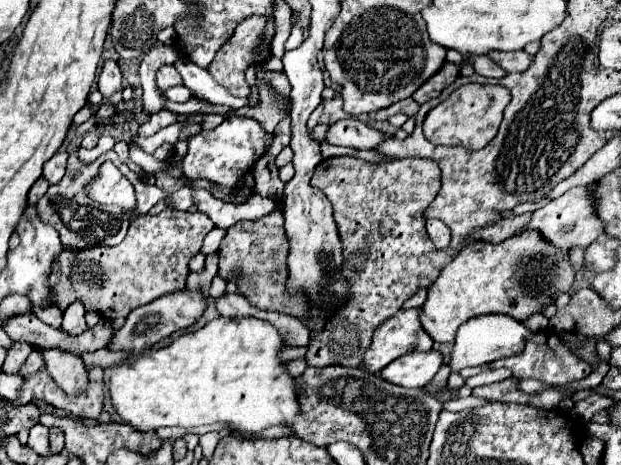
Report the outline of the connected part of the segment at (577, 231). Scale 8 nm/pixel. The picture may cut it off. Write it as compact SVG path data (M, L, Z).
M573 187L561 197L553 199L541 209L535 209L531 213L531 221L517 233L523 231L537 231L547 243L551 243L557 249L571 251L575 247L587 247L591 241L595 241L603 233L603 223L595 217L593 211L593 197L591 197L591 187Z

